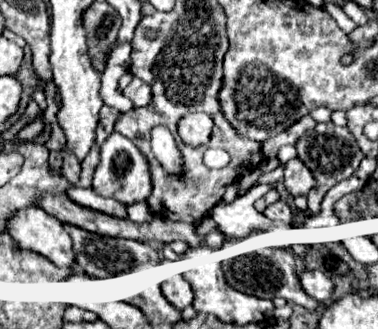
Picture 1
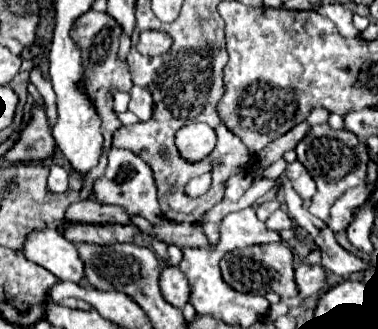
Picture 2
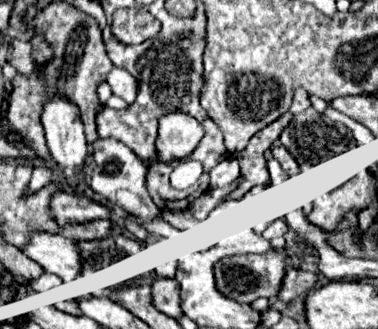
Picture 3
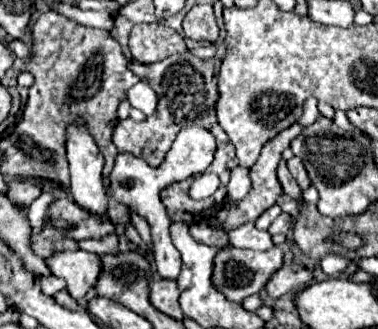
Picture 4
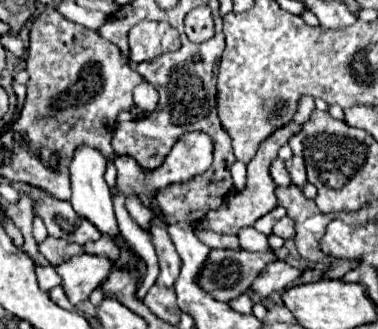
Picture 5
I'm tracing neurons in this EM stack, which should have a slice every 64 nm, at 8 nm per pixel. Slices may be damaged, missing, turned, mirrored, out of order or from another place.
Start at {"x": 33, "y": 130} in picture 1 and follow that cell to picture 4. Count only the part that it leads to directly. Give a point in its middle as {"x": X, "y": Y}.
{"x": 80, "y": 73}

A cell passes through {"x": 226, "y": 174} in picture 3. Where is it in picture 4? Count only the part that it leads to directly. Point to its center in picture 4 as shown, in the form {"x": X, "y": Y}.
{"x": 240, "y": 184}

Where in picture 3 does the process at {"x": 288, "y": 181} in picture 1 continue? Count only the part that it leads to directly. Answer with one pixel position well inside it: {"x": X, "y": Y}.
{"x": 280, "y": 154}

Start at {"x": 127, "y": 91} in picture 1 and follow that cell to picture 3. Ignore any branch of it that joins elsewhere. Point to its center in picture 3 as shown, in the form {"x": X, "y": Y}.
{"x": 123, "y": 85}

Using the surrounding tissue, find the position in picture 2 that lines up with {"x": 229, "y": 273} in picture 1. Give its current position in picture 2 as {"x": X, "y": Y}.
{"x": 229, "y": 270}

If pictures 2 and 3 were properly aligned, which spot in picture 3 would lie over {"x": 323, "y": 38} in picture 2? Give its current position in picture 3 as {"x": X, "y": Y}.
{"x": 304, "y": 21}

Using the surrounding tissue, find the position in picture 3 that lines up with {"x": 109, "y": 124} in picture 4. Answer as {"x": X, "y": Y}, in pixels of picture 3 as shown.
{"x": 91, "y": 111}

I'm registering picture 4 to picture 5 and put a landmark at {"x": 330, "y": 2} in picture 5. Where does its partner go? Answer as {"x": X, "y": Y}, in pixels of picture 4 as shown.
{"x": 330, "y": 2}

